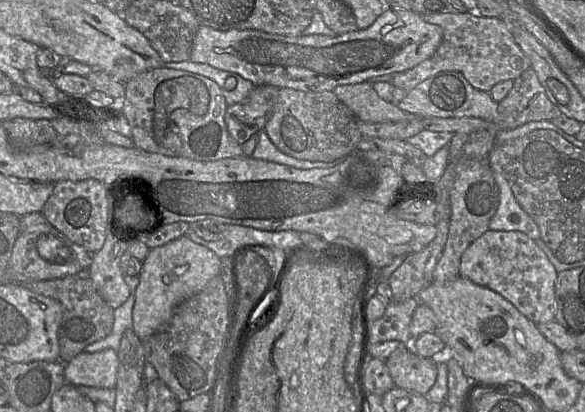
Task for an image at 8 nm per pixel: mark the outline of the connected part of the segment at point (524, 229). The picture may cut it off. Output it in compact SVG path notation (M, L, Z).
M494 173L499 188L499 206L489 223L494 231L520 231L536 241L541 237L538 225L521 208L507 179L500 173Z

